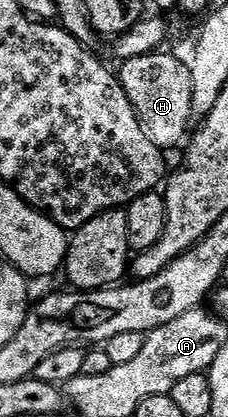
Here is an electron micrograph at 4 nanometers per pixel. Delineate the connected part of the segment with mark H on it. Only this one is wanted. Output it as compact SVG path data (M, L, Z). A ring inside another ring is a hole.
M157 50L123 61L119 67L120 85L122 90L126 90L126 98L130 98L130 106L134 106L138 114L138 122L146 138L150 138L150 142L154 142L154 146L162 150L176 148L180 143L181 147L193 127L192 120L194 121L194 78L191 63L187 59L184 61L171 56L168 50Z

